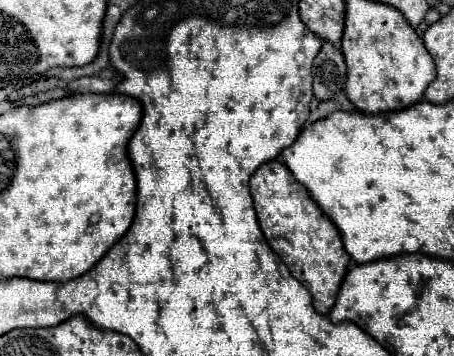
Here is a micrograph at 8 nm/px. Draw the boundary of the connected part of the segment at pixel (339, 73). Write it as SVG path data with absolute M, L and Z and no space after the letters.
M325 41L313 61L313 95L321 101L345 89L345 59L337 45Z

